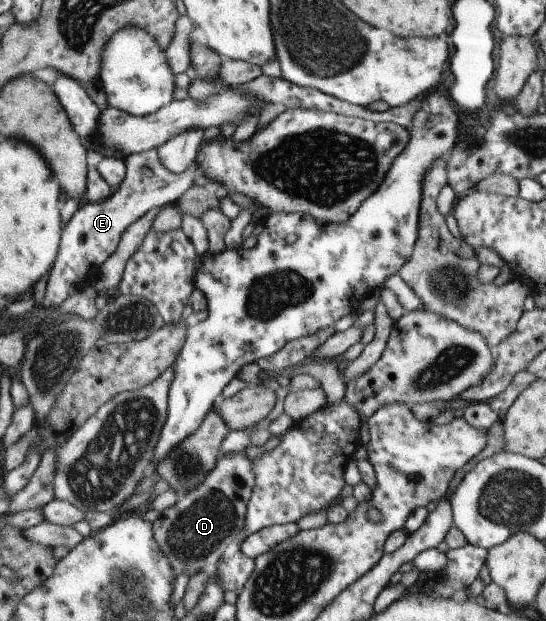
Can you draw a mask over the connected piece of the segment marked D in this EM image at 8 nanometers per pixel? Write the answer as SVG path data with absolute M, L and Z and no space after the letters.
M244 451L223 454L205 482L183 495L175 506L163 512L153 506L148 508L143 517L153 524L156 541L172 561L175 576L186 572L191 578L196 572L210 569L241 550L240 541L245 532L249 501L255 487L254 460Z

